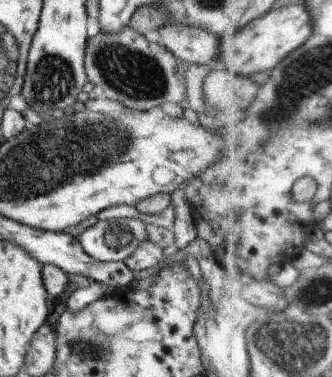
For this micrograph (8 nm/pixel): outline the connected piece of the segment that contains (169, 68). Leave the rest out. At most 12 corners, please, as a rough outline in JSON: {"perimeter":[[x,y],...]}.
{"perimeter":[[131,27],[86,40],[100,97],[145,112],[186,98],[177,60]]}

